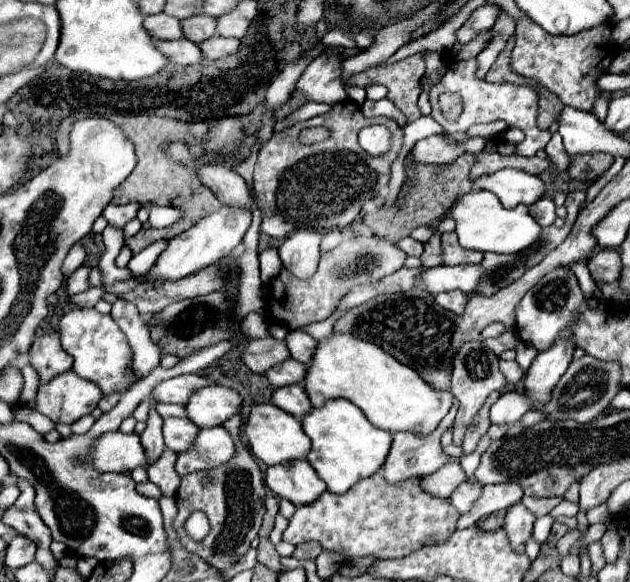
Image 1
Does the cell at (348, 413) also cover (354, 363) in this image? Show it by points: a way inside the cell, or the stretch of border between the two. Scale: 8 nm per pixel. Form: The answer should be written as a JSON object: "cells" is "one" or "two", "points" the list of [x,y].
{"cells":"two","points":[[313,407],[322,407],[329,399],[348,399],[365,414],[365,417],[375,427],[390,431],[392,434]]}

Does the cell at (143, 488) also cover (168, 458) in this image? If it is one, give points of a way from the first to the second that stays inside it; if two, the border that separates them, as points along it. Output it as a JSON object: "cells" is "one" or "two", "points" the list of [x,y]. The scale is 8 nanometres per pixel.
{"cells":"two","points":[[149,481],[152,481],[153,483],[155,483],[155,485],[158,485],[161,488],[162,496]]}

